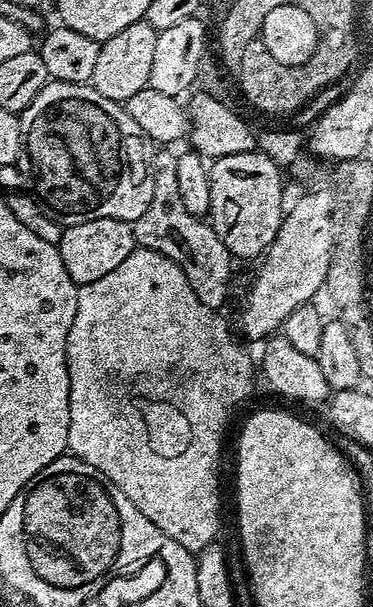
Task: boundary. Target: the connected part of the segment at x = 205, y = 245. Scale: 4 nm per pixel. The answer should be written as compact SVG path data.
M157 149L152 159L152 166L156 170L154 172L154 196L150 200L150 208L146 208L146 212L142 212L142 216L138 216L138 220L132 223L136 244L137 247L145 250L162 252L162 256L174 260L174 264L178 264L178 268L182 268L182 272L186 272L186 280L190 280L190 288L194 288L194 296L198 296L198 300L202 300L202 304L206 304L210 309L219 311L220 305L228 298L228 289L232 286L234 259L232 253L226 248L226 244L222 244L222 240L218 240L211 224L205 221L201 215L194 214L185 207L181 193L178 192L178 158L175 153L171 154L168 150L171 149Z

